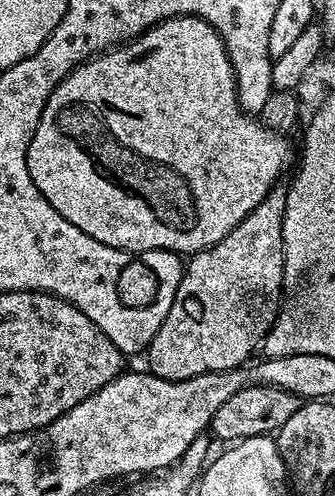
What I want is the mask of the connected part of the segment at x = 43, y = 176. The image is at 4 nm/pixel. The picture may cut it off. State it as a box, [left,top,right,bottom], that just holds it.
[28,17,296,255]

